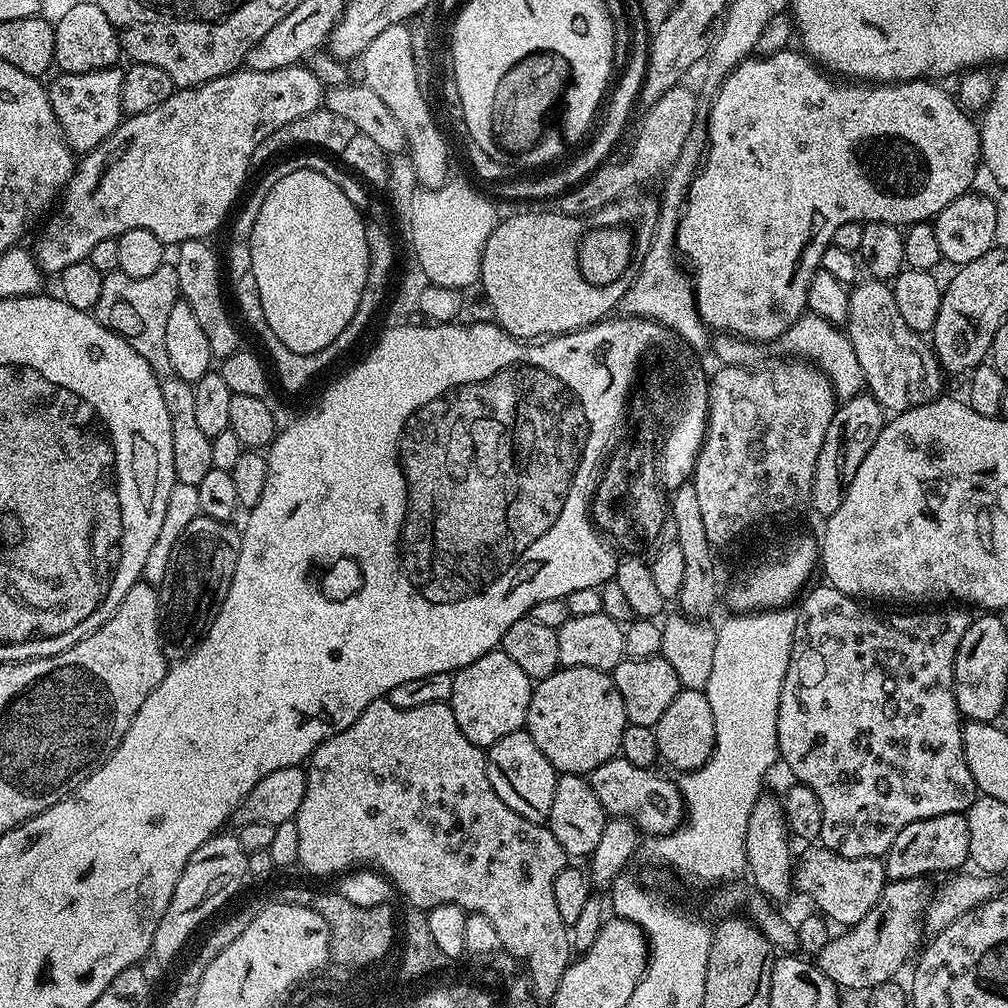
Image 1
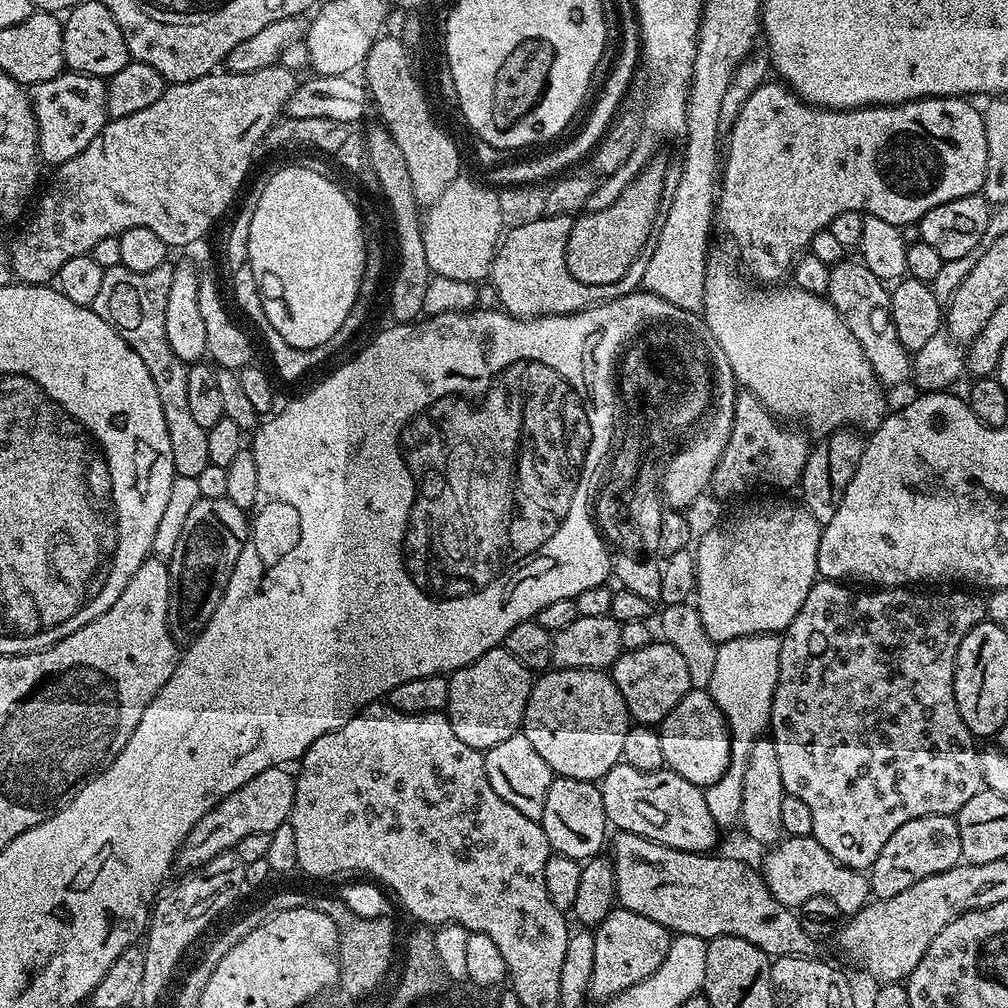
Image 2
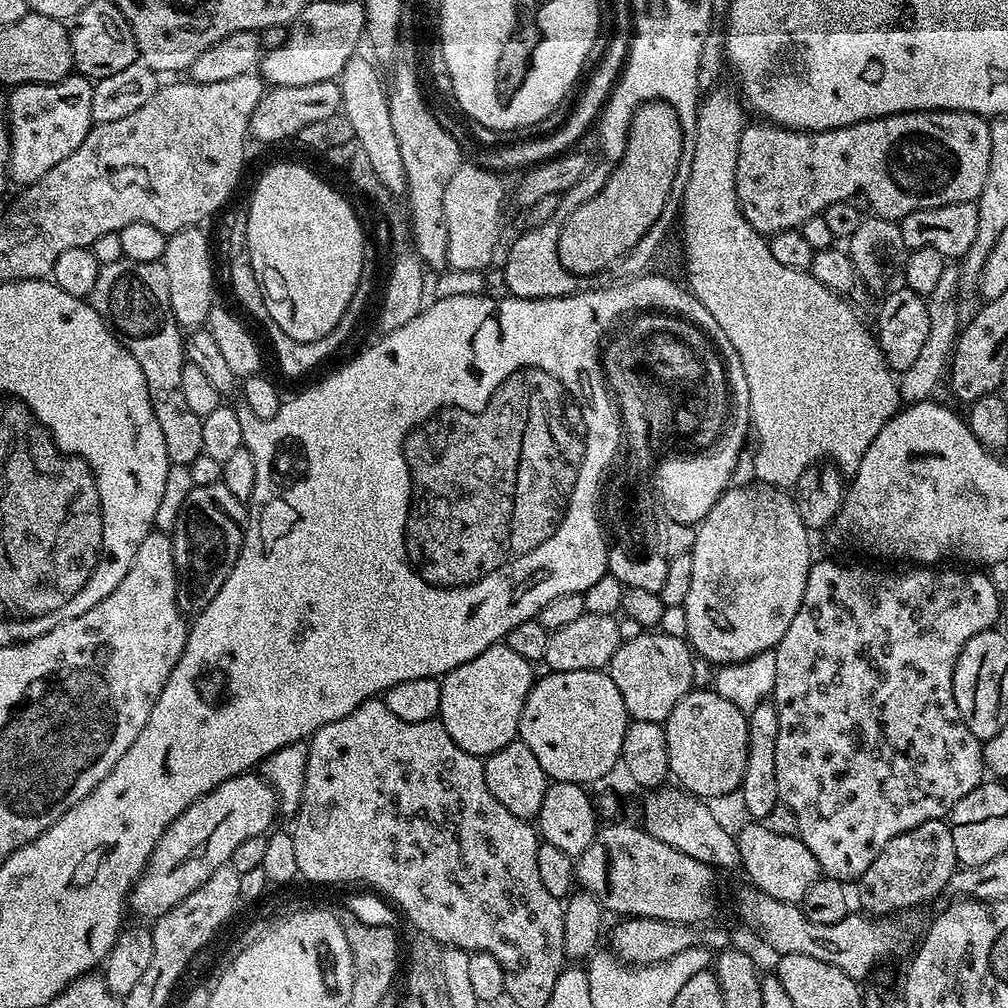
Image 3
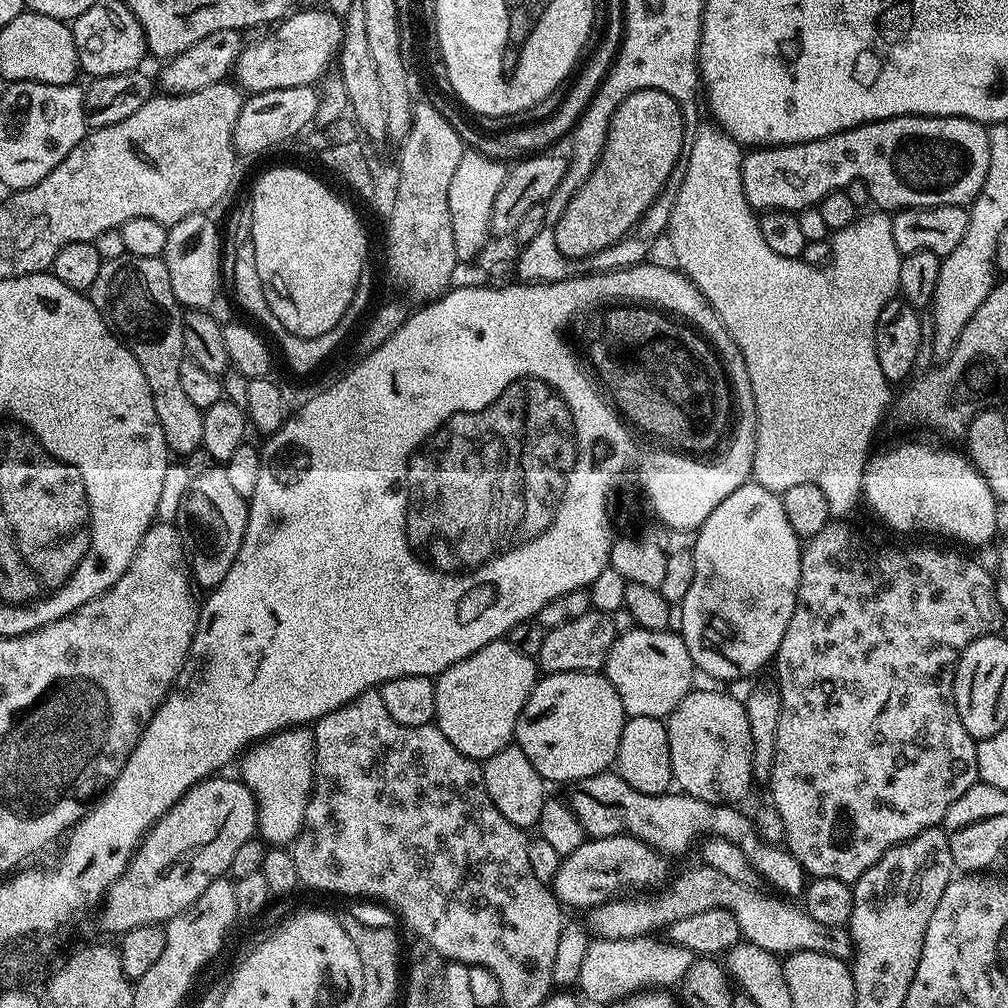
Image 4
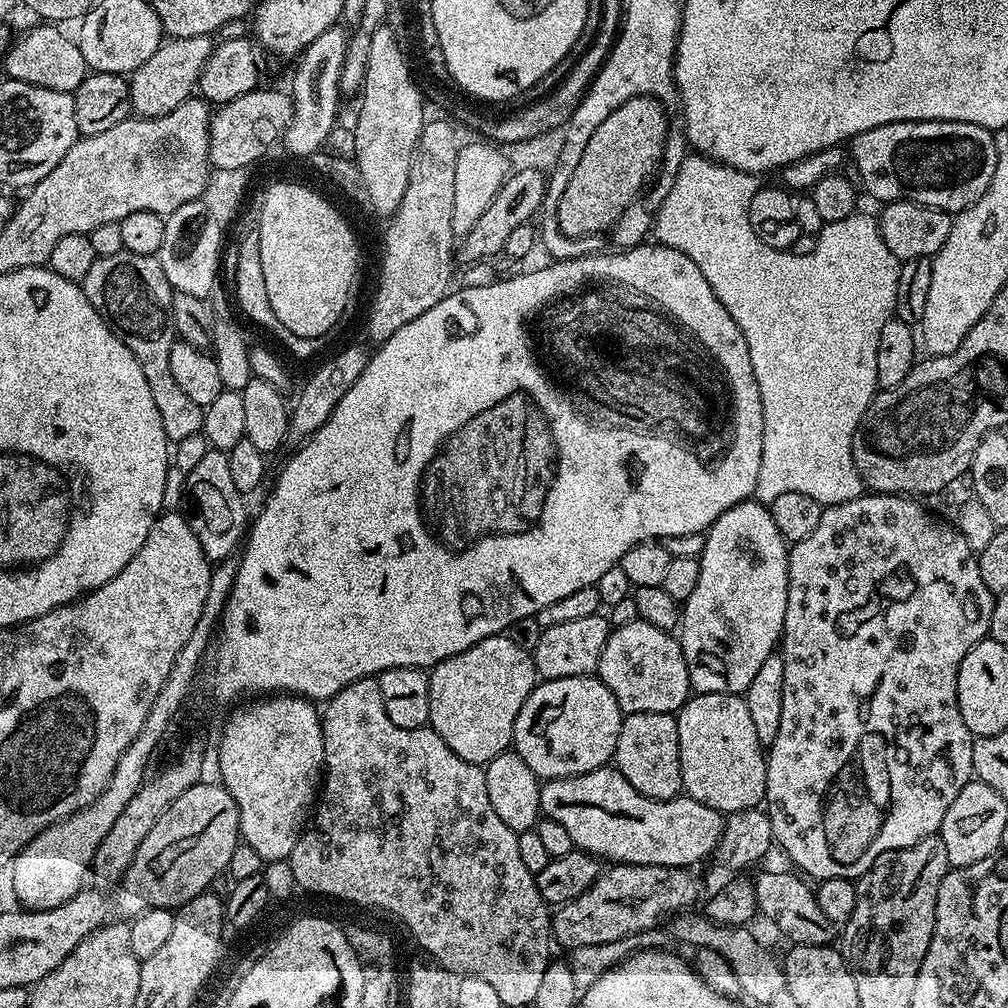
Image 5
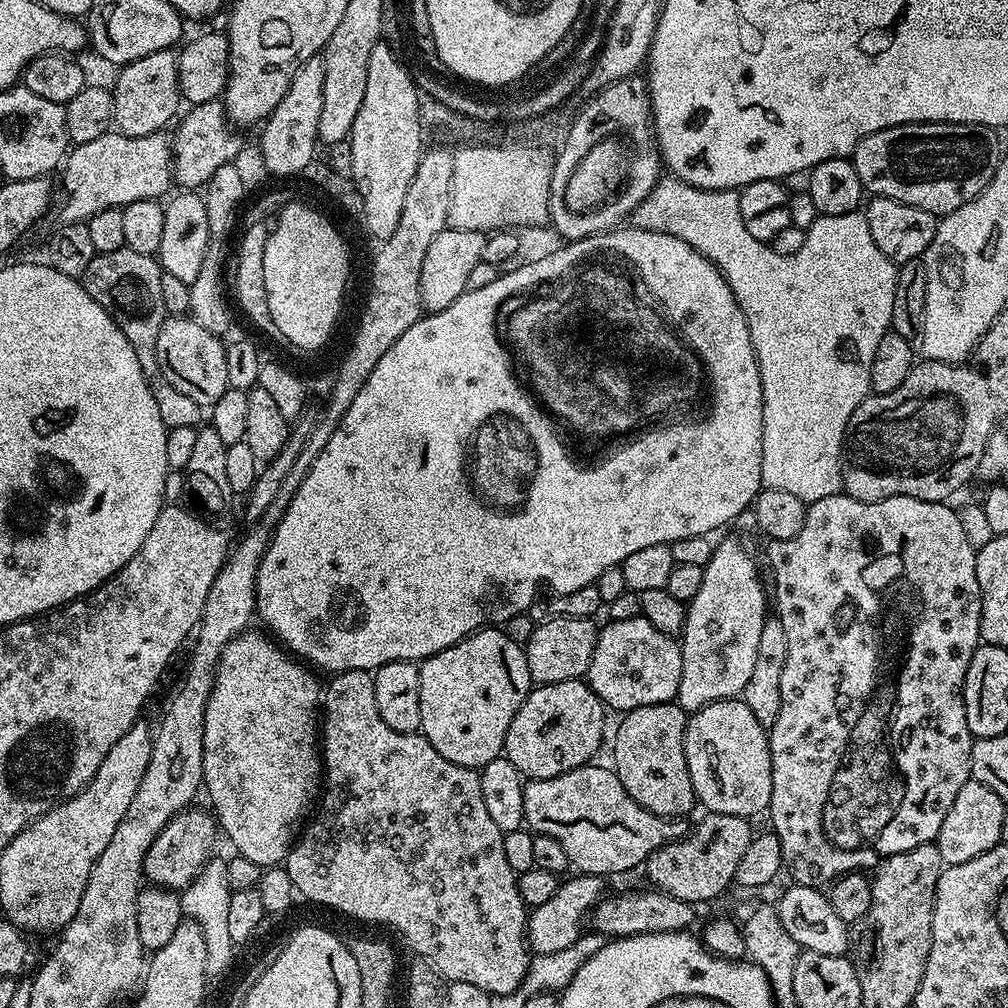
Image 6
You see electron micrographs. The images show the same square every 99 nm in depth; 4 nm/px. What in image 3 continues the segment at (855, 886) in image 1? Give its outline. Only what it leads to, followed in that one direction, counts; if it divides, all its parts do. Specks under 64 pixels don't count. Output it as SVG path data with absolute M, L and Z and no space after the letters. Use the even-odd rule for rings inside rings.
M764 822L747 823L741 826L740 832L738 831L738 843L740 864L745 874L752 879L749 880L751 887L782 902L794 904L803 901L810 886L822 876L814 854L810 854L799 835L774 834L774 830L770 830Z

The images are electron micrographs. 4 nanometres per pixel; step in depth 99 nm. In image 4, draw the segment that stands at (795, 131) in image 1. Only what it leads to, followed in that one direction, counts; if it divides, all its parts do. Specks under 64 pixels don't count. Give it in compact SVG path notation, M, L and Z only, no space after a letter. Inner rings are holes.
M895 116L889 120L871 120L868 124L805 144L749 151L742 166L742 190L754 210L781 208L797 214L803 208L813 207L824 193L847 189L847 184L855 180L861 180L868 187L876 203L873 205L880 210L968 206L982 190L986 170L990 170L988 128L977 120L961 116Z

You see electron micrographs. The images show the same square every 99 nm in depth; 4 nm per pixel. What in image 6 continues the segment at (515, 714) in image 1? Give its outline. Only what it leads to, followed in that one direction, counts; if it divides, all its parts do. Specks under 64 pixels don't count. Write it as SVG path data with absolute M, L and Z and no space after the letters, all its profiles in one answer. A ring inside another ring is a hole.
M485 626L420 664L420 732L430 742L430 746L434 746L438 754L442 754L442 758L458 766L479 770L486 766L486 762L503 753L506 730L510 730L514 714L518 714L522 702L526 702L533 687L530 666L526 662L523 647L510 642L510 638L506 638L506 634L499 627Z

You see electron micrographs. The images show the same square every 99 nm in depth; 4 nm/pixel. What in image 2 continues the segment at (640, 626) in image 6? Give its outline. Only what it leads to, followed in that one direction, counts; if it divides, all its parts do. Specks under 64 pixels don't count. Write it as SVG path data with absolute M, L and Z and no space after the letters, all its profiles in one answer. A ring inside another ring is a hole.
M665 642L647 644L642 650L621 651L611 666L610 675L626 702L629 717L640 726L658 726L682 702L684 695L693 691L685 659Z

